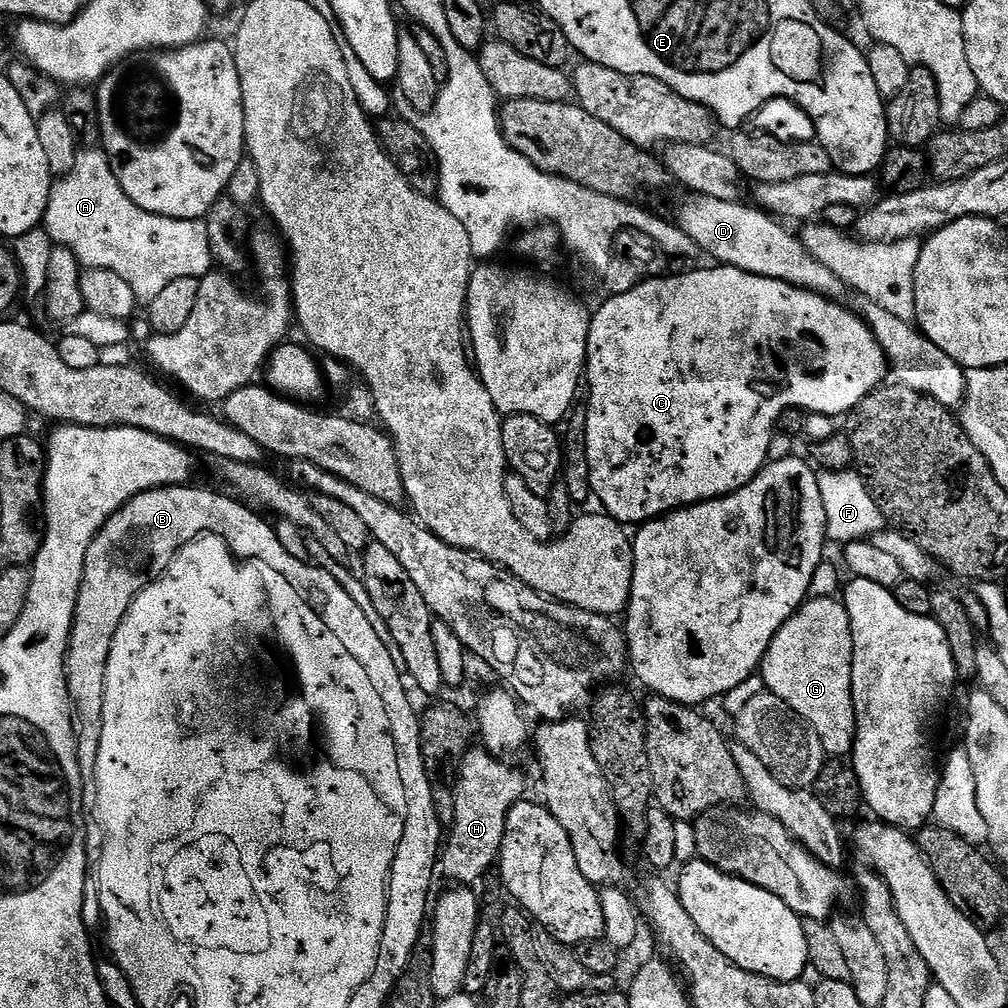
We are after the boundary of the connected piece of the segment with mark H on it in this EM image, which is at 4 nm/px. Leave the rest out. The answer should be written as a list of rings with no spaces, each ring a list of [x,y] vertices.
[[[473,747],[464,756],[459,765],[460,781],[456,784],[456,807],[452,812],[454,822],[446,836],[446,847],[442,852],[442,872],[460,886],[475,885],[475,880],[480,880],[488,872],[488,867],[497,863],[502,838],[504,837],[504,824],[508,821],[510,809],[525,799],[524,776],[520,772],[515,772],[508,764],[500,764],[497,757],[489,754],[483,747]]]

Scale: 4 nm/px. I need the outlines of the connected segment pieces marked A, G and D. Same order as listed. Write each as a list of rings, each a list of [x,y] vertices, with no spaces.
[[[100,150],[77,151],[74,170],[70,170],[53,183],[42,227],[31,228],[26,234],[15,237],[14,244],[14,255],[16,263],[20,265],[23,287],[26,292],[36,297],[48,286],[50,254],[54,245],[70,249],[84,268],[114,270],[114,274],[120,275],[132,287],[137,301],[140,302],[158,298],[158,294],[162,294],[162,290],[166,290],[170,282],[178,282],[178,278],[207,276],[214,268],[210,254],[210,238],[206,238],[204,220],[166,218],[150,214],[134,202],[130,202],[130,198],[126,198],[126,190],[122,190],[118,178],[114,178],[114,170],[108,157]]]
[[[818,598],[817,600],[809,599],[804,605],[797,610],[792,617],[778,630],[778,634],[770,642],[770,646],[766,650],[764,660],[760,663],[758,674],[764,680],[764,687],[767,691],[772,692],[778,698],[782,698],[782,702],[786,702],[786,706],[793,708],[800,717],[805,720],[808,725],[816,731],[818,738],[822,742],[825,753],[832,758],[848,758],[851,757],[852,748],[856,742],[856,711],[854,710],[854,698],[852,697],[852,627],[850,626],[850,618],[848,611],[845,610],[843,603],[836,598]]]
[[[692,194],[687,198],[689,200],[680,208],[678,227],[694,238],[697,249],[705,257],[713,256],[717,265],[758,274],[762,278],[774,278],[837,302],[849,295],[850,289],[840,281],[838,274],[826,270],[826,266],[806,250],[803,239],[799,235],[791,236],[784,229],[787,227],[767,211],[751,208],[743,202],[718,201],[700,195]]]

